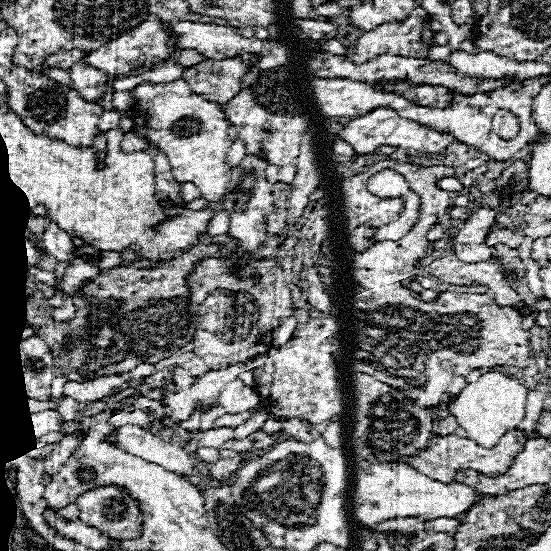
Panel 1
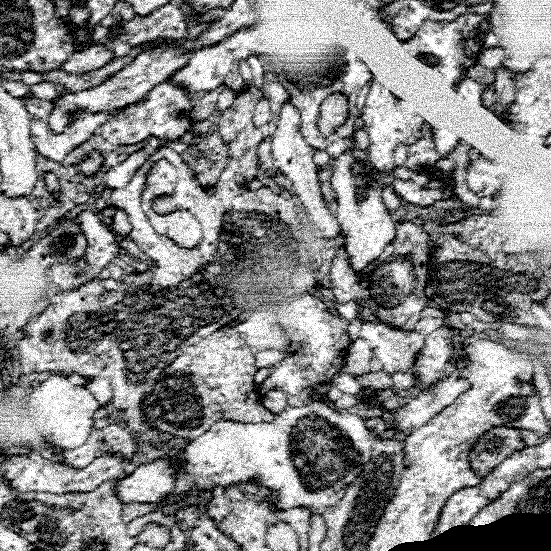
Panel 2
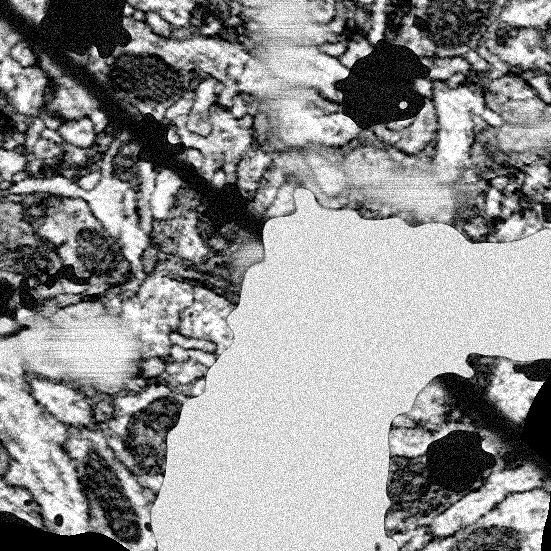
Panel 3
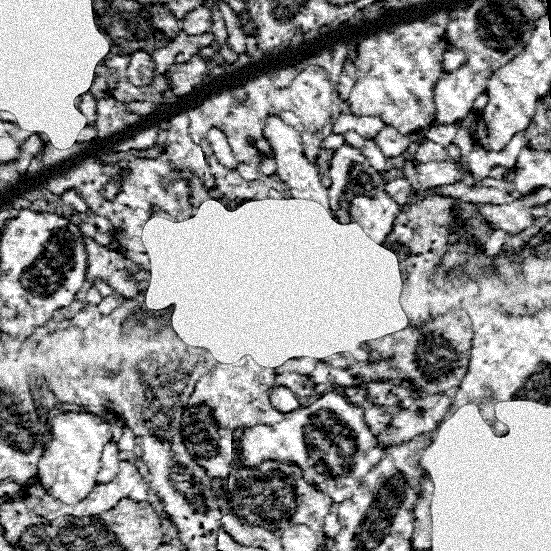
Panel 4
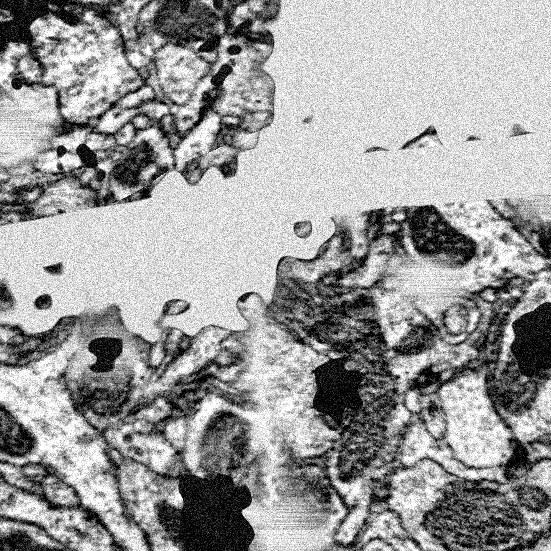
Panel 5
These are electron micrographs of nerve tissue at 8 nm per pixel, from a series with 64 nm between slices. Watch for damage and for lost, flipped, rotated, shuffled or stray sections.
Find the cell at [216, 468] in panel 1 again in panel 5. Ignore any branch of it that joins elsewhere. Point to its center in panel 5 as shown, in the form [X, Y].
[175, 431]

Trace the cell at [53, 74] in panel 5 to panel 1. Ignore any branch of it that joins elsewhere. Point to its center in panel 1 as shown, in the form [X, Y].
[191, 130]

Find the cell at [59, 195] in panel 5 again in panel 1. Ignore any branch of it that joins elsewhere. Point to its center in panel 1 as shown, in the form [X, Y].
[235, 315]

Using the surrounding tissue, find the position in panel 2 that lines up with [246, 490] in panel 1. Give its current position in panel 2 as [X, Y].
[358, 449]

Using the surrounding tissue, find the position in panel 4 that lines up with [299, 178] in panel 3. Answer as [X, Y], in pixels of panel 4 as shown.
[143, 189]

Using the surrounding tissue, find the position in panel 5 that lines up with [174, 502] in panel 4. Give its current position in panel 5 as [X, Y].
[376, 465]

